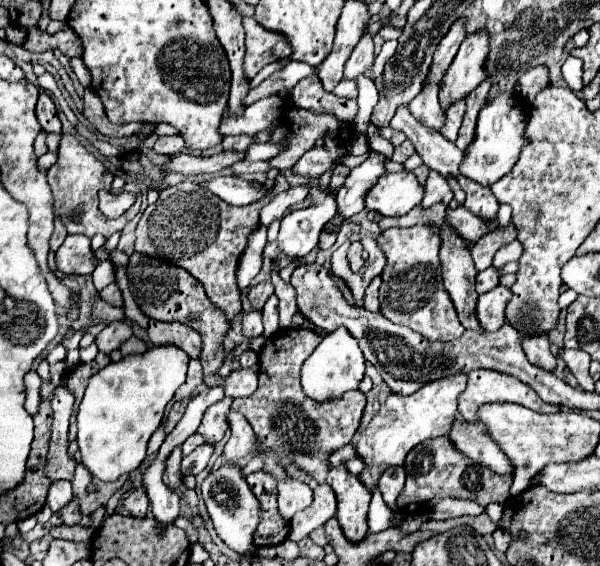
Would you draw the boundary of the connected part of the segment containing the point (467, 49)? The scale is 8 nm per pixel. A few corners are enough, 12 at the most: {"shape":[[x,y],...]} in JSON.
{"shape":[[487,32],[463,40],[439,90],[443,112],[485,80]]}

